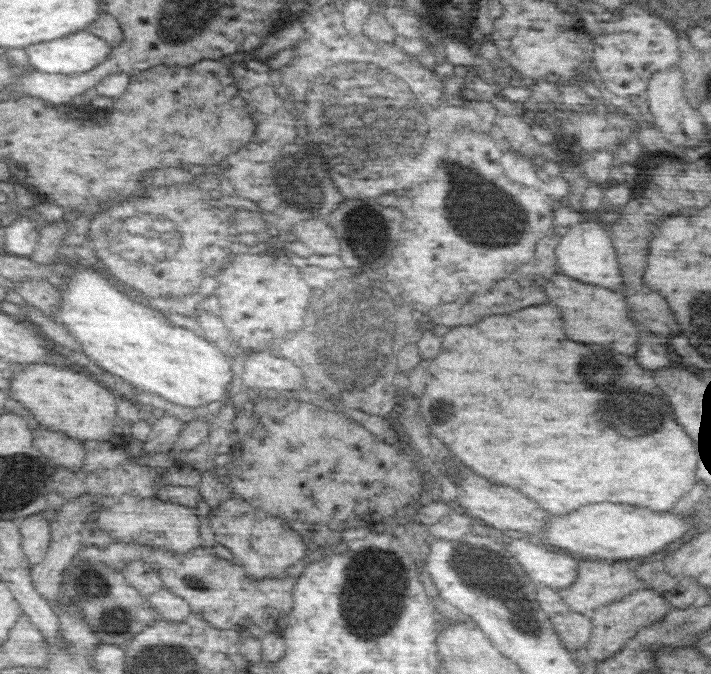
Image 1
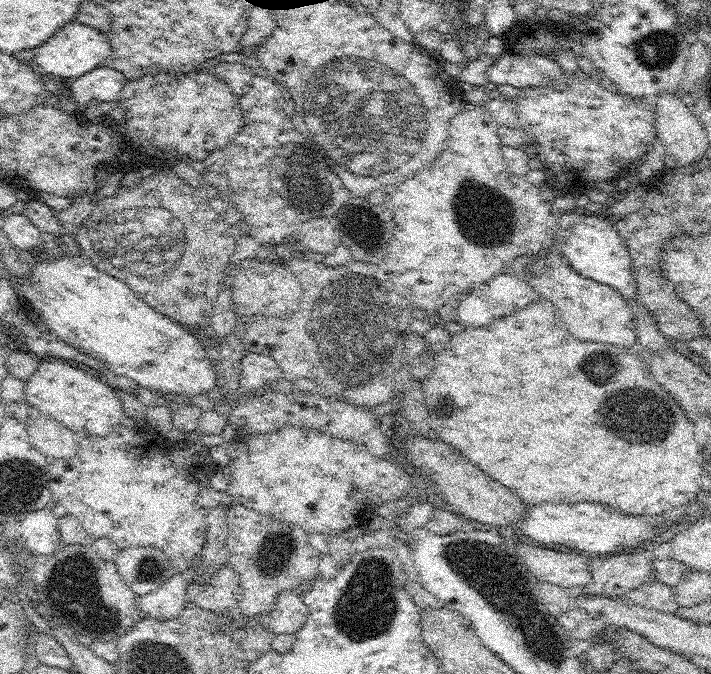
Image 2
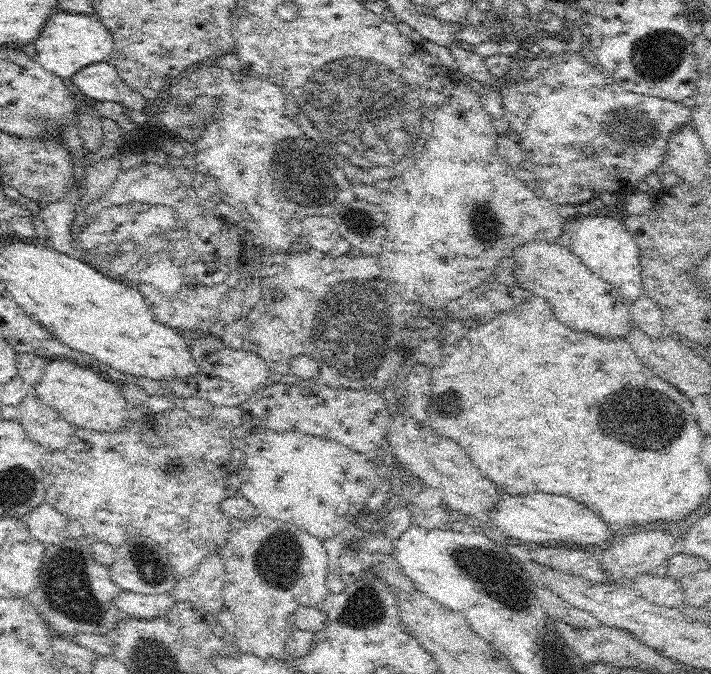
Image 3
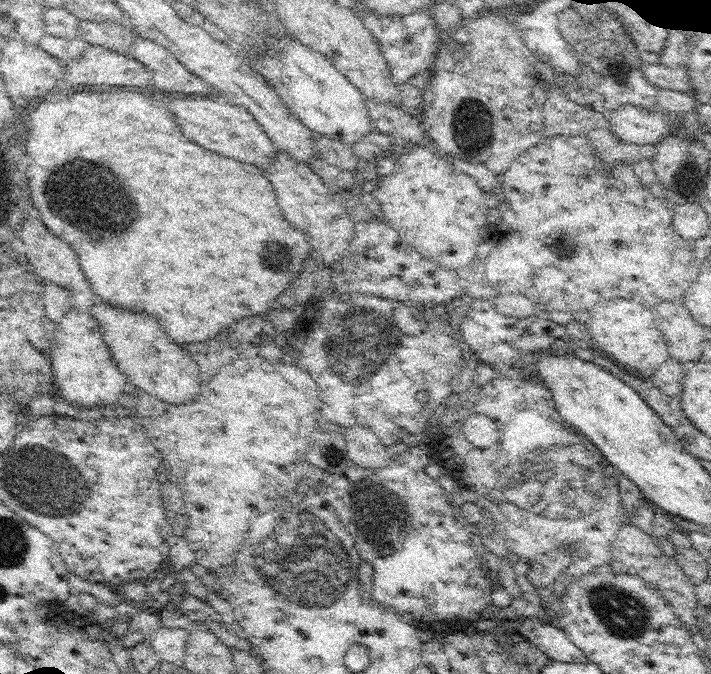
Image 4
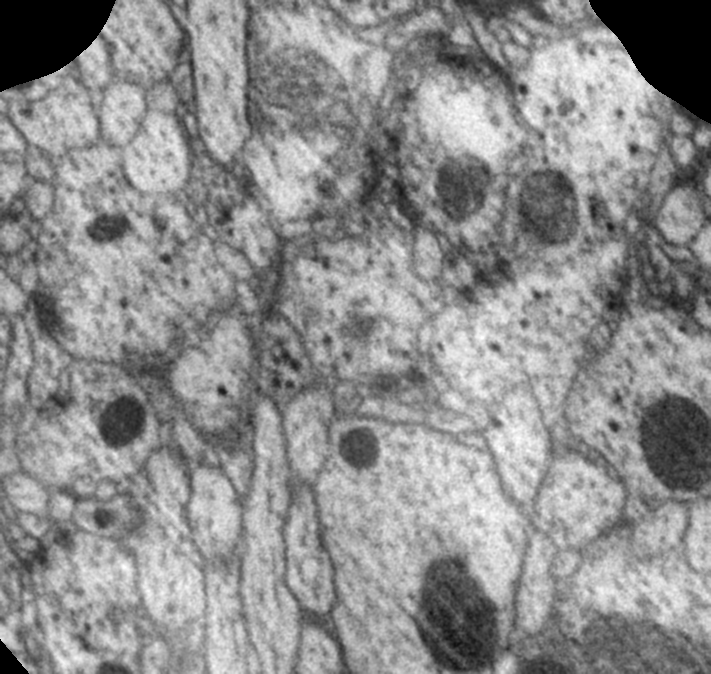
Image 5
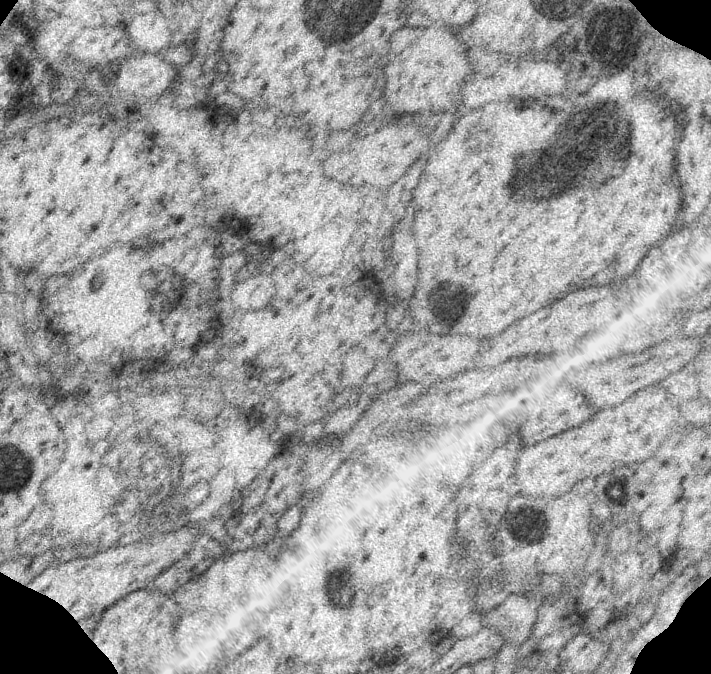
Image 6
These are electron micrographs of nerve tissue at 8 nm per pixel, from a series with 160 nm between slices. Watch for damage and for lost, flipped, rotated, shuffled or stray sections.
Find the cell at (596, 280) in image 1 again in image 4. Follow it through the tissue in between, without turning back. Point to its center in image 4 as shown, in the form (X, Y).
(86, 375)

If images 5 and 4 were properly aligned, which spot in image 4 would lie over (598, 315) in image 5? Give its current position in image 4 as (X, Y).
(193, 518)

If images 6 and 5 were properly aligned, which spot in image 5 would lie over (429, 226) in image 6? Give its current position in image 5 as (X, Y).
(438, 451)

